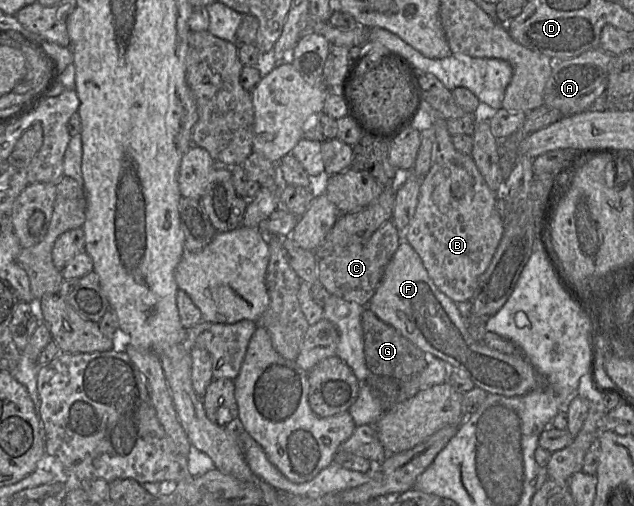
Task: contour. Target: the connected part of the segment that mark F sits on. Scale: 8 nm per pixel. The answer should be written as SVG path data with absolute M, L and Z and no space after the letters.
M405 240L387 264L375 294L365 308L426 354L432 354L455 369L465 371L475 387L487 393L520 396L546 385L545 379L523 355L492 349L471 335L468 320L461 314L456 302L437 288L420 256Z

